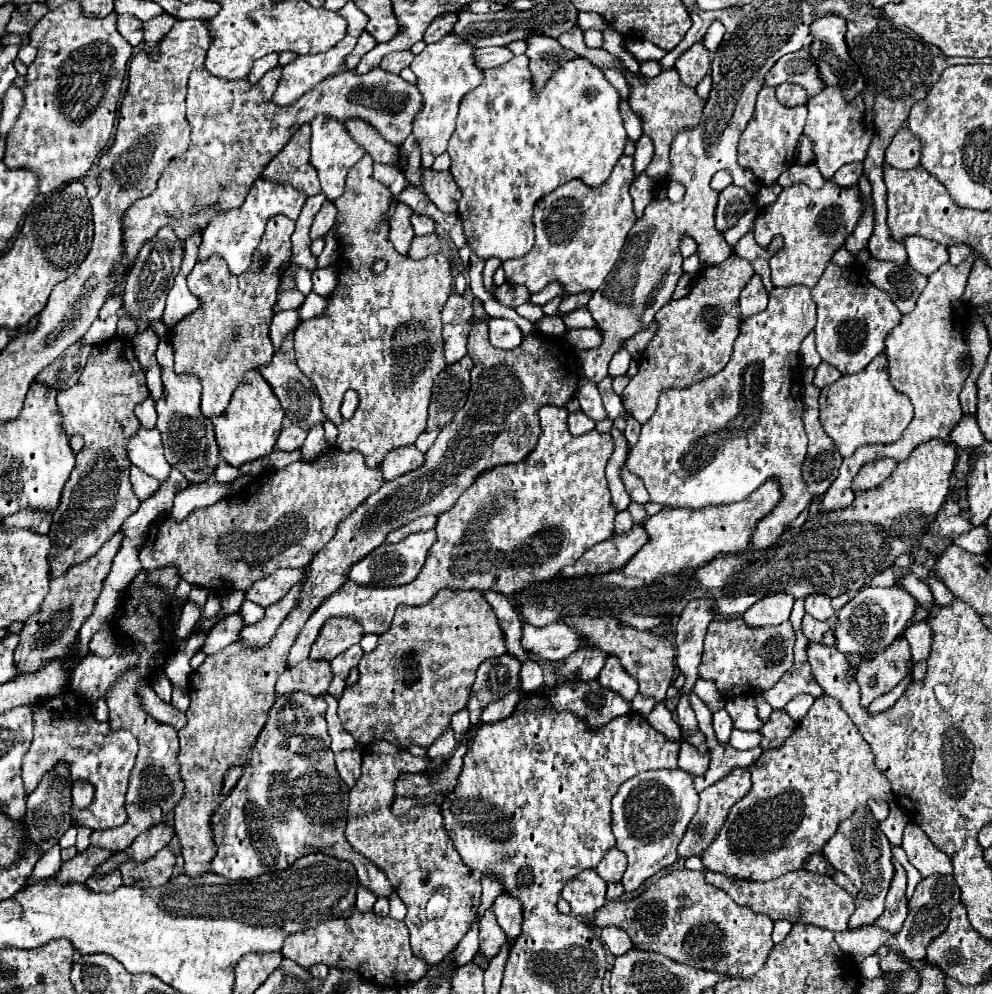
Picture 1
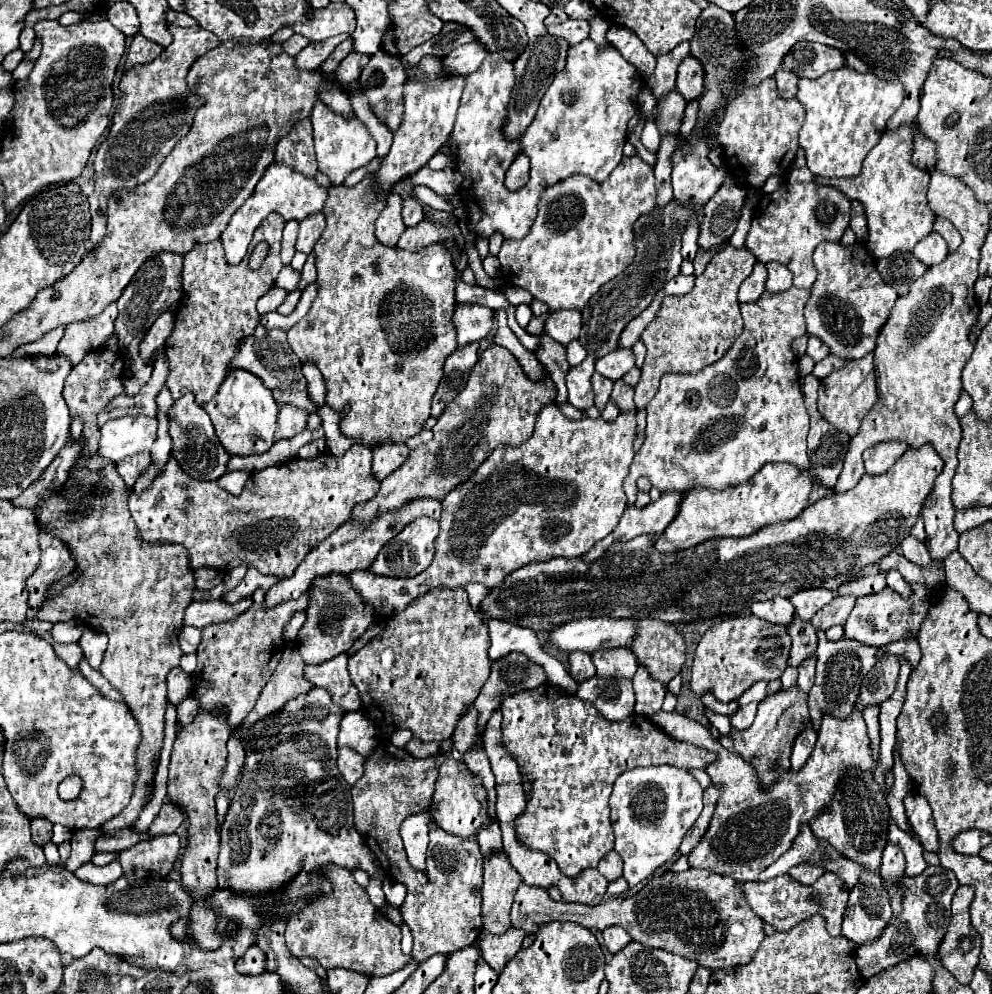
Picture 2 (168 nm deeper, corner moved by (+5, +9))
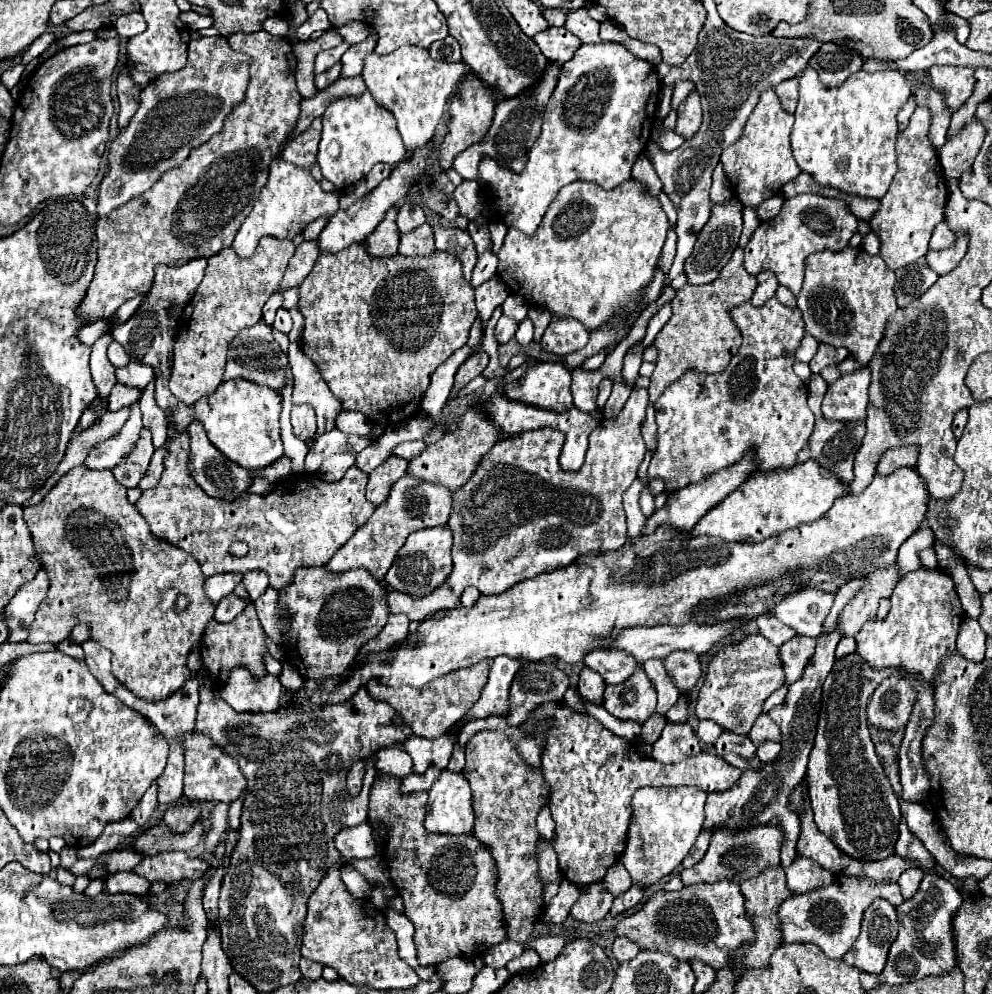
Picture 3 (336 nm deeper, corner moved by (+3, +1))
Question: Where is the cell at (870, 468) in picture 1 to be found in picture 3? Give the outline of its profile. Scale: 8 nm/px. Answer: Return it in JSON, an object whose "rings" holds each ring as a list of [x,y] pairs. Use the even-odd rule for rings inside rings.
{"rings":[[[898,446],[898,448],[890,448],[880,456],[878,462],[878,474],[888,476],[894,470],[902,468],[902,466],[916,466],[918,460],[918,448],[916,446]]]}

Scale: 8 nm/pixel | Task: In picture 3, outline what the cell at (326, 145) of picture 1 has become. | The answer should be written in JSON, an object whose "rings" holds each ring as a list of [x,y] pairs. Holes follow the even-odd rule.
{"rings":[[[368,92],[360,98],[340,98],[332,102],[322,114],[318,164],[322,168],[322,176],[330,180],[338,190],[352,188],[360,178],[364,178],[372,170],[374,164],[396,164],[404,158],[404,154],[406,148],[402,144],[392,112],[382,108]]]}

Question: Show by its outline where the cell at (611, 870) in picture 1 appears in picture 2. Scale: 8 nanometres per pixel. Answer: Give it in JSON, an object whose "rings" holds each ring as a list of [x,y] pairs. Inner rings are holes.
{"rings":[[[614,850],[608,852],[598,864],[598,872],[610,882],[618,880],[622,876],[622,858],[618,858],[618,854]]]}

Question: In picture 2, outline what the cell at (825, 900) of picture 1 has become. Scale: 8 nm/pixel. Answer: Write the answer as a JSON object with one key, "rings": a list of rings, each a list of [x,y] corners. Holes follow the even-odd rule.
{"rings":[[[826,872],[812,886],[800,884],[794,878],[790,878],[788,874],[782,874],[782,876],[770,880],[766,884],[744,882],[744,894],[746,894],[746,902],[752,906],[752,910],[766,924],[770,924],[776,932],[786,932],[786,930],[794,928],[796,924],[800,924],[800,922],[804,922],[804,920],[818,914],[818,916],[822,916],[826,920],[828,934],[830,936],[840,936],[842,918],[844,918],[844,912],[846,912],[846,906],[848,906],[850,890],[846,888],[846,884],[836,874]]]}

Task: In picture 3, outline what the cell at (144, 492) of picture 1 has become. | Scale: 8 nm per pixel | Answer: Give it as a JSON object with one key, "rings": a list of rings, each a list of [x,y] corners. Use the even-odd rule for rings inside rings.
{"rings":[[[142,430],[140,442],[136,444],[136,450],[132,450],[132,454],[128,454],[128,458],[124,458],[124,462],[120,462],[120,466],[116,466],[112,470],[112,474],[118,478],[118,482],[126,488],[136,488],[138,482],[142,480],[142,476],[148,470],[150,458],[152,458],[154,446],[152,446],[152,434],[150,430]]]}

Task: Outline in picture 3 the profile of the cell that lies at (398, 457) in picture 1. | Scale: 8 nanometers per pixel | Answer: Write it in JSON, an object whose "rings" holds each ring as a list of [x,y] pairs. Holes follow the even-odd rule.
{"rings":[[[390,456],[384,464],[374,468],[370,472],[370,480],[366,486],[366,498],[372,500],[372,504],[380,506],[388,498],[392,484],[406,474],[406,466],[408,466],[408,462],[404,458]]]}

